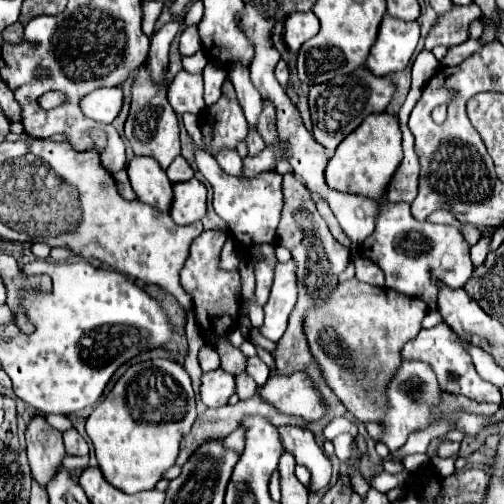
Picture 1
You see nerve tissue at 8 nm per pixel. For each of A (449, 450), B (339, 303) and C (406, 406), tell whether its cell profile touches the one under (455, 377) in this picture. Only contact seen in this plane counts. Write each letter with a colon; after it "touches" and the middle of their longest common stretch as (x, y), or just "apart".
A: apart
B: touches (408, 341)
C: touches (428, 368)

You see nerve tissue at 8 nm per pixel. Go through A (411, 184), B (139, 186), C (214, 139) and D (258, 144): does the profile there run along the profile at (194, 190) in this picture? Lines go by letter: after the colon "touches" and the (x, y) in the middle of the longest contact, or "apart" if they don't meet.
A: apart
B: touches (171, 198)
C: apart
D: apart

